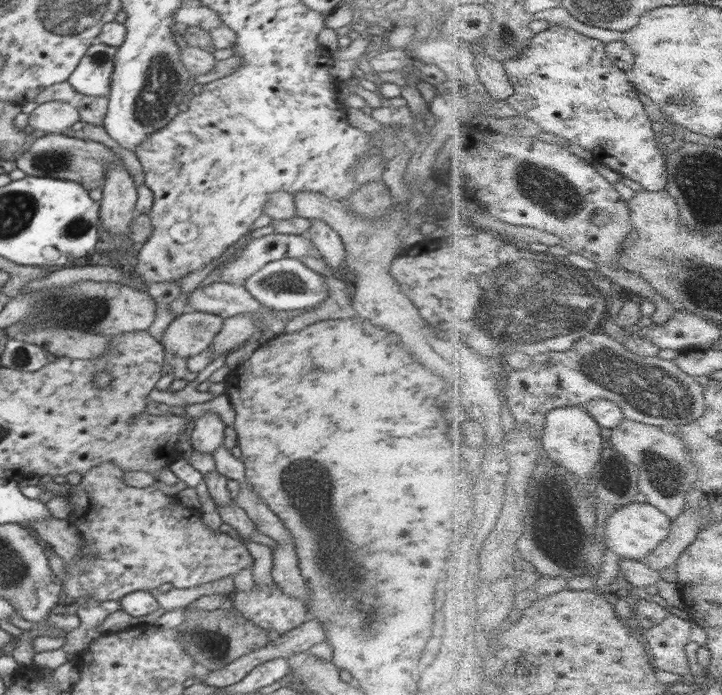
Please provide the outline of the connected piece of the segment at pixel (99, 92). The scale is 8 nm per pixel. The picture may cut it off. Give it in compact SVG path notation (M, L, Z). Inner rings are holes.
M99 42L91 45L68 82L76 93L86 96L110 96L114 56L117 47L110 47Z

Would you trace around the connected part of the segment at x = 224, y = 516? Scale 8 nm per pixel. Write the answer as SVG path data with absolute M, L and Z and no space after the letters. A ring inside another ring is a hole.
M235 502L230 506L219 506L217 507L220 513L222 523L228 524L233 527L242 538L250 542L256 542L257 544L264 544L274 550L276 544L272 542L272 538L260 533L252 518L240 508Z

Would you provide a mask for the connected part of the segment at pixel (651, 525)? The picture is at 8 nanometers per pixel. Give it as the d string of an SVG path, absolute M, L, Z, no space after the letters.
M634 502L610 517L608 527L606 527L606 532L608 532L606 546L621 557L646 561L653 552L658 551L662 543L666 543L666 540L670 539L673 522L670 520L670 516L658 506L649 502L646 504Z

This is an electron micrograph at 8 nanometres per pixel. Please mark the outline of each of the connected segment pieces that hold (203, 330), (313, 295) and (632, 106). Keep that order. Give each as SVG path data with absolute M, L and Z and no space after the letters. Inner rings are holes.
M186 311L172 320L161 339L165 352L189 359L200 354L223 327L224 319L216 314Z
M282 258L262 266L242 284L254 299L259 300L268 309L283 315L312 309L318 302L322 304L328 297L329 290L324 282L320 274L307 267L302 260Z
M555 25L554 28L534 36L526 55L506 61L504 66L516 87L516 94L508 100L508 104L517 110L519 116L534 120L544 131L568 140L573 146L581 145L592 152L593 158L603 161L618 174L640 183L646 190L667 190L670 181L668 160L658 148L652 118L638 94L639 90L628 78L630 73L610 59L606 43L572 28Z

